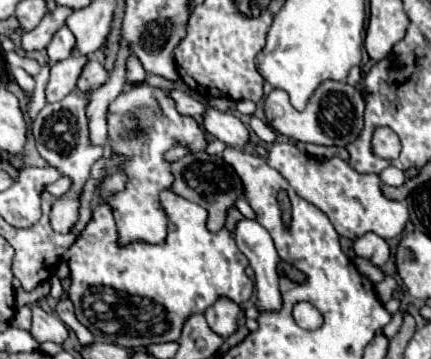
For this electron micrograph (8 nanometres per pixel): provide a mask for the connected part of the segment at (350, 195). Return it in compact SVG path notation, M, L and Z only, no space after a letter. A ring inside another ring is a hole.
M281 142L273 144L267 162L269 166L273 166L283 174L283 178L303 200L317 206L341 236L355 240L367 232L375 232L377 236L387 240L399 236L405 228L405 222L409 218L407 204L387 200L381 194L379 188L381 180L377 174L359 174L341 158L317 160L301 152L295 144L281 144Z

